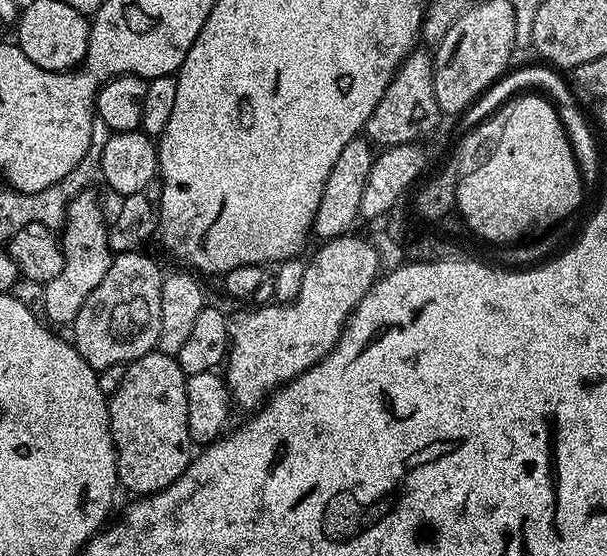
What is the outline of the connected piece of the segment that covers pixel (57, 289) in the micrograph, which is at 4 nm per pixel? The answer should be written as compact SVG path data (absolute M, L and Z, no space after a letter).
M91 190L81 191L67 207L65 224L60 231L65 255L64 269L60 269L57 277L52 277L52 281L44 284L43 291L46 292L42 295L42 307L47 315L45 318L51 324L73 324L76 313L80 313L80 305L88 301L88 293L92 293L92 289L104 281L104 273L108 273L110 268L112 252L108 245L108 224L102 216L99 196L92 194Z

